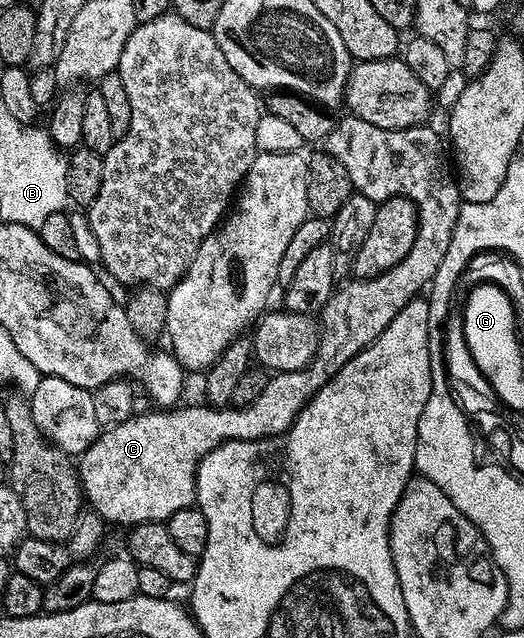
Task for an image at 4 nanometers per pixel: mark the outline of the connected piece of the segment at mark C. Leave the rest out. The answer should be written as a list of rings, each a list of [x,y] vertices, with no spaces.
[[[350,115],[344,117],[340,123],[338,120],[332,126],[330,134],[323,142],[324,150],[333,154],[345,167],[345,171],[349,173],[351,186],[358,194],[376,203],[393,197],[405,197],[415,202],[419,210],[419,226],[417,239],[413,239],[413,247],[409,247],[409,255],[405,255],[405,259],[401,259],[397,267],[389,267],[389,271],[371,277],[367,281],[351,279],[343,283],[348,285],[340,284],[332,293],[329,303],[325,303],[323,308],[319,346],[313,359],[297,371],[285,371],[268,376],[265,391],[261,391],[261,395],[257,395],[253,403],[240,409],[212,407],[206,403],[189,406],[188,421],[183,425],[183,437],[187,441],[175,441],[175,417],[171,411],[155,411],[159,413],[139,411],[134,417],[125,419],[125,423],[112,429],[102,430],[99,438],[78,458],[77,472],[86,504],[112,526],[134,527],[150,521],[165,523],[177,511],[192,508],[196,504],[195,473],[199,469],[201,459],[205,459],[209,451],[213,451],[225,441],[260,441],[285,432],[297,419],[299,412],[311,402],[313,395],[317,395],[317,391],[321,391],[321,387],[325,387],[325,383],[329,383],[329,379],[337,375],[337,371],[341,371],[345,363],[349,363],[349,359],[353,359],[362,349],[371,346],[379,338],[381,331],[385,331],[385,327],[389,327],[389,323],[393,323],[393,319],[397,319],[402,309],[412,299],[420,296],[437,275],[437,267],[441,267],[441,259],[445,259],[445,251],[449,251],[449,243],[453,239],[453,231],[463,204],[459,191],[460,184],[455,178],[446,148],[444,151],[438,133],[429,128],[429,125],[389,129],[366,123],[360,117]]]

